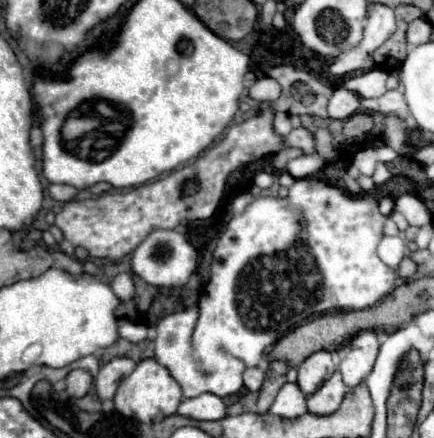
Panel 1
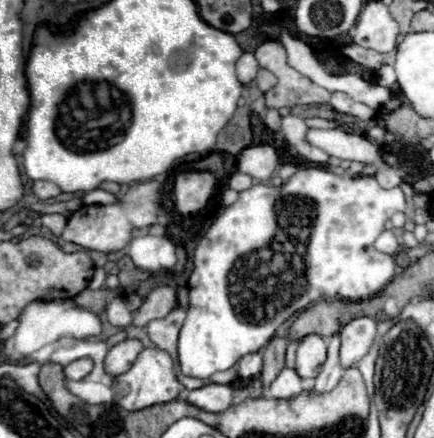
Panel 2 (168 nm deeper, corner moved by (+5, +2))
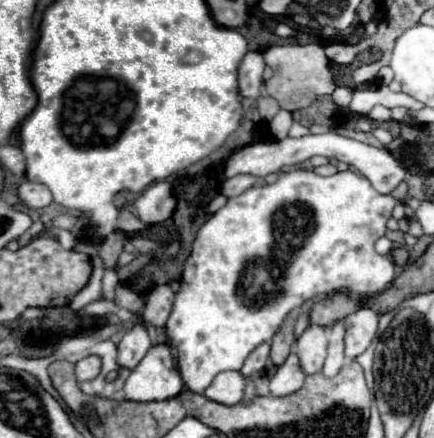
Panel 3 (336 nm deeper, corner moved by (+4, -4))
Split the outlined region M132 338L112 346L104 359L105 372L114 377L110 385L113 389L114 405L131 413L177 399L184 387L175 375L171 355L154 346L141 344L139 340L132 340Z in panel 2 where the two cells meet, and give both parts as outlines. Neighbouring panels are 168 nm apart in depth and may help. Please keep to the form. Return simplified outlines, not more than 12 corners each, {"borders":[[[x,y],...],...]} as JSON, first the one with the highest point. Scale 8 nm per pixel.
{"borders":[[[132,338],[108,349],[107,375],[127,372],[145,344]],[[145,345],[114,377],[114,405],[130,413],[184,389],[171,355]]]}

